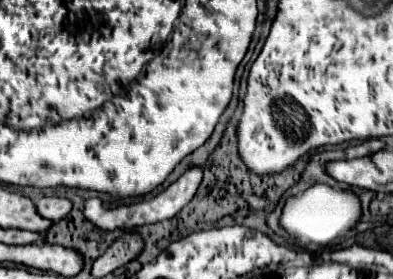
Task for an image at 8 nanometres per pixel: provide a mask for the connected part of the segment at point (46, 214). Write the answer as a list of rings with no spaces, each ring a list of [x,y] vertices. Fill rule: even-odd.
[[[40,197],[36,203],[36,211],[38,215],[42,215],[44,219],[50,219],[50,221],[58,221],[58,219],[64,219],[68,215],[68,211],[72,209],[72,203],[68,199],[62,199],[62,197]]]

